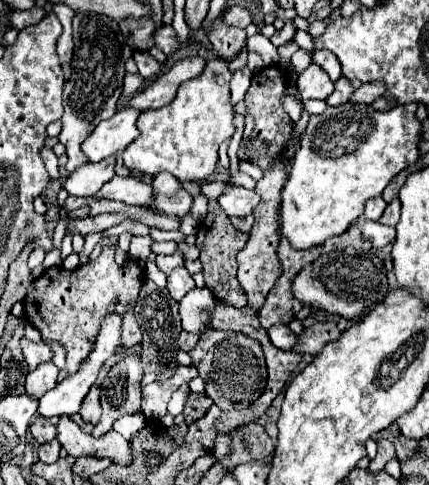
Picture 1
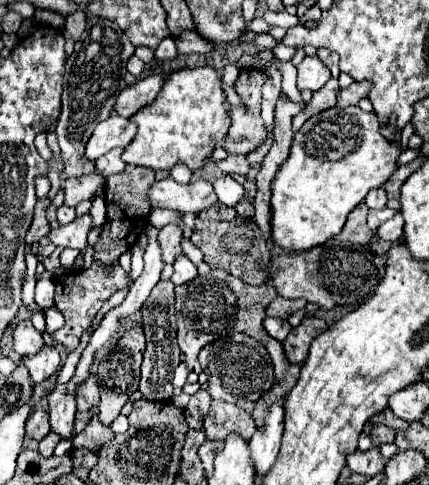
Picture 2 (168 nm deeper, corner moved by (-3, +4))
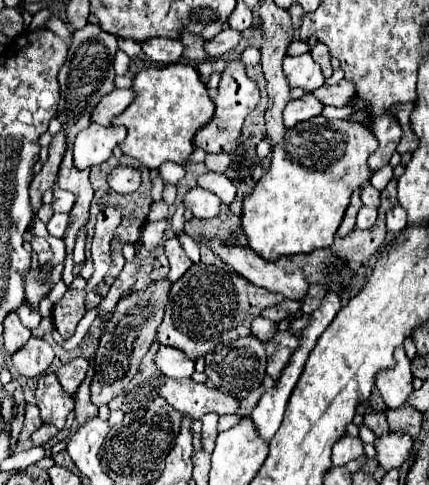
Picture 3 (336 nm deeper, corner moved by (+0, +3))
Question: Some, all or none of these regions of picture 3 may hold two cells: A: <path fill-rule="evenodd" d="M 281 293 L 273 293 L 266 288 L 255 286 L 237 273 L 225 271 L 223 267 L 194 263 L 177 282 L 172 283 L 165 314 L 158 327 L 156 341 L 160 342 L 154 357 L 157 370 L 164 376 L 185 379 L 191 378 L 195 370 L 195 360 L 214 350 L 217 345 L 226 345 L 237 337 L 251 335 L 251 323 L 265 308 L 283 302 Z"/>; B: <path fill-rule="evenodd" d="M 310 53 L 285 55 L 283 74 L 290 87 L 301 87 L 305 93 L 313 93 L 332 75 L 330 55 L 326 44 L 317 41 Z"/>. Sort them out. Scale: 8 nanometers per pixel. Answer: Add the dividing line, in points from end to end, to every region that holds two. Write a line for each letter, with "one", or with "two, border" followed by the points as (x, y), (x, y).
A: two, border (160, 344), (172, 345), (181, 349), (194, 361)
B: two, border (310, 52), (310, 56), (320, 67), (321, 73), (326, 78)

